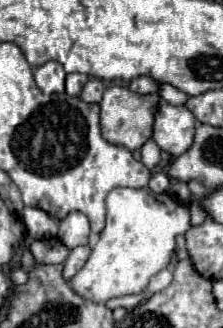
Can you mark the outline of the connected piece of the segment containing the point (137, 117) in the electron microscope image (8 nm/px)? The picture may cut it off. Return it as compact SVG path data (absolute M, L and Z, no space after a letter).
M113 85L103 93L101 101L101 129L103 137L107 141L123 145L127 149L139 149L147 137L151 137L151 125L153 125L153 113L151 105L155 105L155 97L139 97L137 93L131 93L127 87Z

